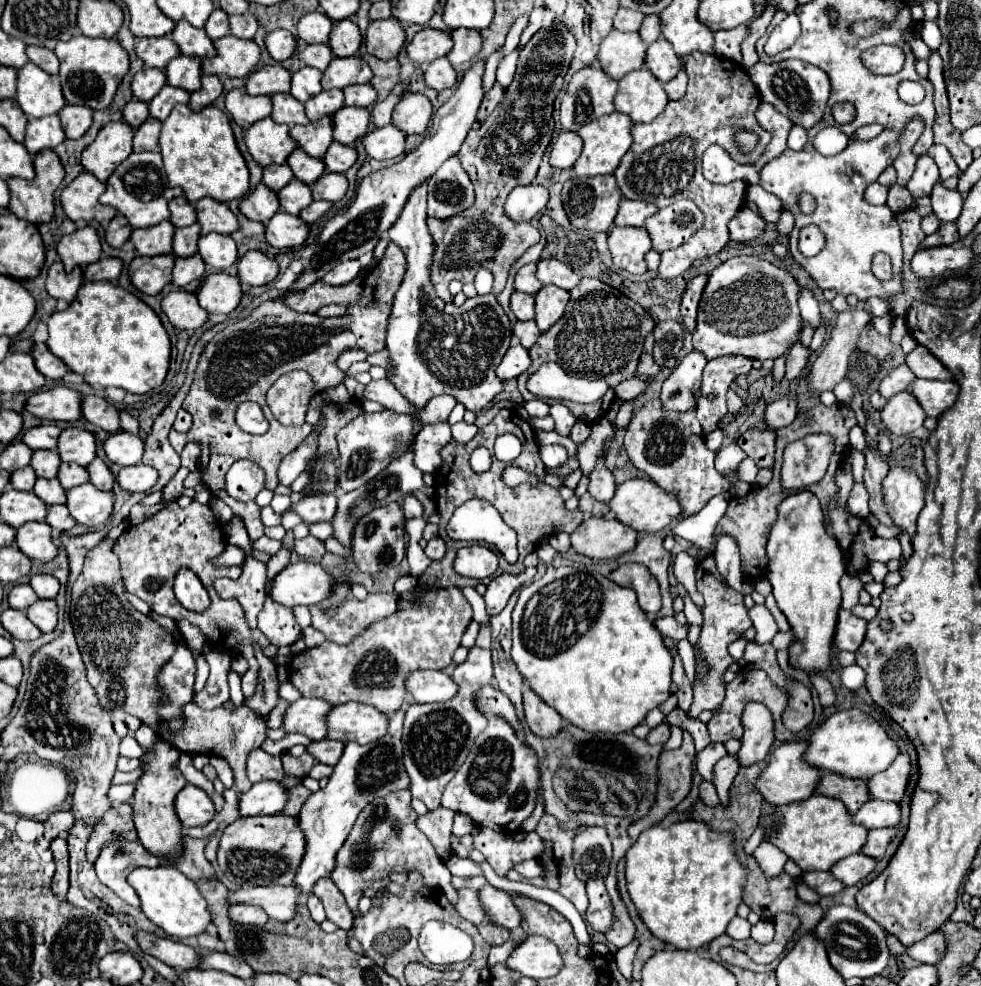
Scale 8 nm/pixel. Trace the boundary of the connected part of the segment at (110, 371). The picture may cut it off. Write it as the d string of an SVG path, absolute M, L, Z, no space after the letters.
M112 281L84 283L76 299L64 311L56 311L48 319L48 349L60 357L70 371L84 375L92 387L120 387L130 393L148 393L160 387L170 367L170 337L160 317L134 293L122 289Z

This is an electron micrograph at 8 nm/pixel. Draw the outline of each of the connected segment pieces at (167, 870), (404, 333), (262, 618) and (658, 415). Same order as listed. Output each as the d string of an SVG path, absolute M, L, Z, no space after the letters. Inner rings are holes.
M138 867L128 875L128 883L136 889L138 897L142 899L144 915L154 925L164 929L170 937L186 939L192 935L200 935L206 931L208 923L212 921L208 913L208 905L200 895L196 883L186 879L176 867L154 867L154 869Z
M426 187L412 191L412 199L408 199L400 219L394 223L392 231L388 231L388 239L396 243L408 259L408 271L396 293L392 315L388 319L386 349L392 359L390 381L414 405L424 405L428 399L444 393L452 395L468 411L480 413L498 393L504 391L504 383L494 371L510 347L512 331L508 315L492 293L466 299L462 307L444 303L436 295L430 279L434 239L426 225Z
M266 597L264 609L258 615L258 629L270 639L274 647L292 645L300 637L300 627L294 619L292 609L282 607L270 597Z
M660 399L646 401L632 413L632 421L624 437L624 449L636 469L680 499L682 515L698 513L712 497L730 491L732 487L730 481L714 469L716 453L704 443L704 431L696 419L696 409L678 413L664 409Z

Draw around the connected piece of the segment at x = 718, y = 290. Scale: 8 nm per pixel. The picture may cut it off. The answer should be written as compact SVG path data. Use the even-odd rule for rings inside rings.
M740 255L724 261L718 265L710 277L708 285L700 299L698 309L698 325L694 331L694 349L704 351L708 359L722 357L722 355L744 355L748 359L776 359L788 353L788 349L800 339L802 333L802 317L798 309L798 281L792 277L790 271L780 269L768 261L762 261L752 255Z

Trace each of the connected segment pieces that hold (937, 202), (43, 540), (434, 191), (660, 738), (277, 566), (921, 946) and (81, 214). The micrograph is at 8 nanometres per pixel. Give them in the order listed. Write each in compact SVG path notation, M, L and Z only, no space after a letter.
M938 179L938 183L934 185L932 193L930 193L930 199L932 199L932 209L936 213L936 217L940 221L956 221L960 217L960 211L962 211L962 195L958 191L948 191L942 187L942 179Z
M24 523L16 531L16 545L36 563L48 563L56 559L58 547L52 541L52 529L48 523Z
M454 155L428 179L428 215L448 219L474 203L474 187L460 159Z
M662 723L662 725L658 725L656 729L652 729L650 733L648 733L648 737L646 737L646 741L648 743L660 743L660 745L664 745L666 741L668 741L668 735L670 735L670 727L666 725L666 723Z
M282 547L282 549L266 563L266 567L268 567L268 583L290 563L290 555L292 555L292 551L286 549L286 547Z
M934 931L932 935L928 935L926 939L914 943L912 947L908 947L908 955L920 963L930 963L930 965L936 965L944 953L946 953L946 947L948 947L948 941L946 941L946 935L944 931Z
M82 171L68 187L64 187L60 201L64 213L76 221L110 221L116 215L114 207L100 205L98 197L106 191L106 183L100 183L92 173Z

